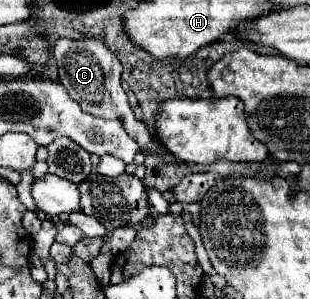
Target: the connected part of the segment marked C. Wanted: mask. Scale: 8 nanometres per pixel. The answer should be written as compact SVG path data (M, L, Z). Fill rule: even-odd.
M60 38L54 48L54 58L58 62L58 76L62 86L68 90L70 98L74 98L84 112L98 116L98 118L118 118L122 120L126 132L136 138L142 150L150 154L160 154L158 146L154 144L154 138L150 136L146 124L142 124L134 112L130 110L128 96L120 86L120 76L122 76L122 64L112 54L100 40L96 38L82 38L82 40L68 40Z

